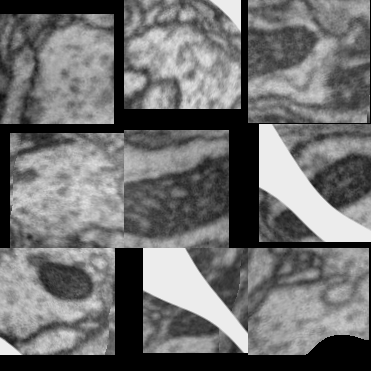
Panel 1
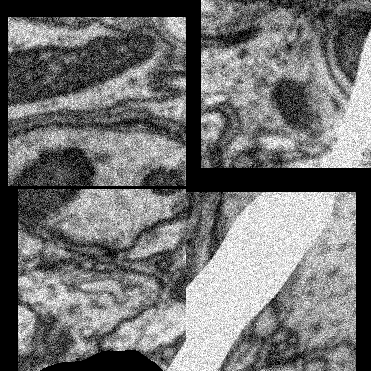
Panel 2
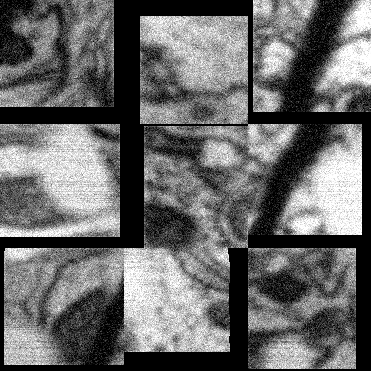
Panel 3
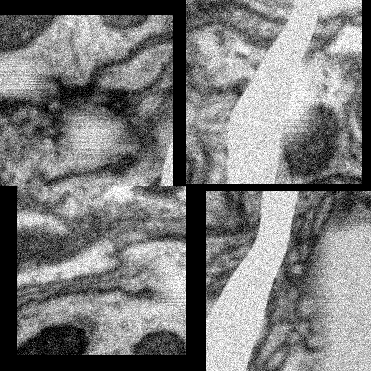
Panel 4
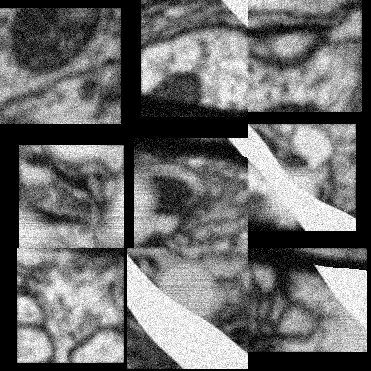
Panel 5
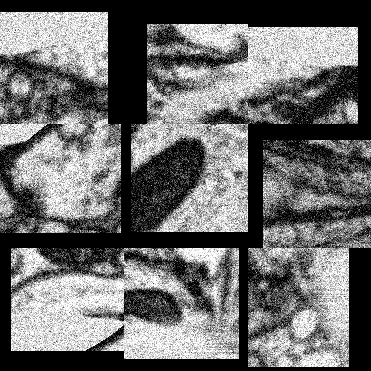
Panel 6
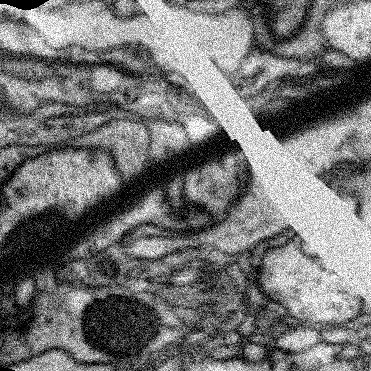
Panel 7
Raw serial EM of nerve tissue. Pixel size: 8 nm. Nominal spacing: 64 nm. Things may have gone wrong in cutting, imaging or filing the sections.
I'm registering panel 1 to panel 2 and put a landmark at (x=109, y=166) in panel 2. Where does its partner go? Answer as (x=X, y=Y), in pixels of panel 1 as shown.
(x=0, y=256)

